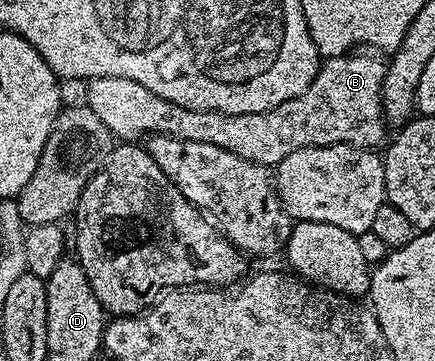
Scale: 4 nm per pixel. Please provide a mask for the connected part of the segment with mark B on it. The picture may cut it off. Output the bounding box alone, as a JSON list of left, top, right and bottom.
[86,54,386,166]

